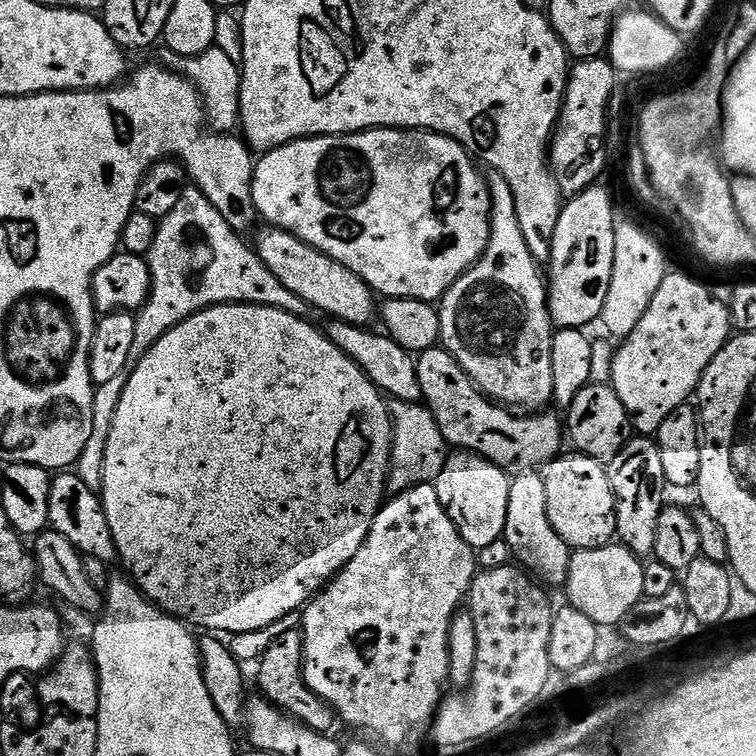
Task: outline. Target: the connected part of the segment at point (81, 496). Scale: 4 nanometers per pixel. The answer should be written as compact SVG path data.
M60 470L52 476L48 522L51 531L62 534L62 538L70 538L70 542L81 556L93 556L107 565L111 565L117 559L114 534L110 534L110 522L104 513L104 501L97 493L90 490L90 486L86 486L86 482L82 482L82 478L76 475L75 471Z

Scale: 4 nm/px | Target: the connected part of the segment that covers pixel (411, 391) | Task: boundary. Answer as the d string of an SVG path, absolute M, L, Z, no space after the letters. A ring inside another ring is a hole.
M329 319L327 323L323 325L322 331L328 335L330 342L351 358L385 397L404 400L406 403L417 403L421 399L417 357L413 353L402 350L402 346L398 346L398 342L394 342L383 331L371 332L371 327L347 324L345 320Z

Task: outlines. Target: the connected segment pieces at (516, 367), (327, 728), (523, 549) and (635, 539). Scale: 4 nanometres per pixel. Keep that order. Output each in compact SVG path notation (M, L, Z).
M493 171L487 173L486 179L492 199L490 238L476 265L463 272L458 282L448 288L444 299L439 301L440 338L443 347L448 349L448 353L485 396L509 409L536 414L547 409L544 407L553 403L554 396L554 371L551 366L554 325L548 313L546 280L541 265L530 254L530 246L526 246L510 182L506 182L502 174Z
M299 627L288 628L285 632L280 632L264 648L264 653L260 656L260 669L256 672L256 680L260 683L259 695L263 699L269 700L277 708L292 716L299 724L304 724L310 730L331 733L332 727L338 724L338 717L323 700L318 698L318 694L311 692L304 681L304 634Z
M534 470L517 473L512 479L503 539L511 548L513 559L539 581L561 587L569 572L572 550L550 525L546 511L546 488L543 475Z
M636 434L629 439L619 454L607 465L610 486L616 495L616 535L635 556L651 557L654 538L658 538L658 518L666 507L664 488L666 481L662 470L662 454L655 439Z

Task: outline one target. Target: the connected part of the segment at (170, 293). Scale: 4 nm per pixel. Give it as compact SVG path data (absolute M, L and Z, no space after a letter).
M189 186L184 189L178 206L174 206L174 210L170 210L170 214L159 221L154 246L150 246L146 257L152 289L150 298L136 316L136 333L134 346L130 349L130 365L135 366L152 347L152 327L156 327L157 333L168 332L194 313L219 304L253 304L286 310L290 314L305 318L313 315L314 309L305 300L298 298L298 294L286 290L286 286L282 286L282 282L278 282L278 278L274 278L274 274L270 274L268 267L260 261L255 247L244 240L247 239L233 230L224 213L217 210L215 204L210 203L208 197L200 193L199 188Z

